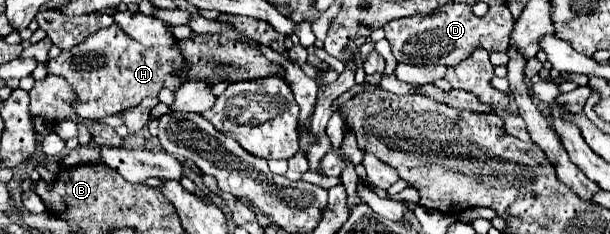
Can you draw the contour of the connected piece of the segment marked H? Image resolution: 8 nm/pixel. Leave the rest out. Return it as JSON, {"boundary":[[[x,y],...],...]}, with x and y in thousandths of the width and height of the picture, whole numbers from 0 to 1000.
{"boundary":[[[182,103],[179,120],[169,120],[159,145],[149,145],[139,179],[133,179],[133,197],[123,197],[120,214],[100,222],[97,248],[80,265],[80,308],[110,333],[110,350],[123,376],[123,393],[130,410],[130,453],[123,453],[123,462],[126,462],[126,487],[133,504],[162,513],[162,504],[172,504],[172,496],[195,487],[208,462],[218,462],[241,410],[261,410],[261,393],[267,376],[293,385],[307,350],[310,274],[293,214],[238,205],[225,171],[218,171],[211,145],[205,145],[192,103]]]}

